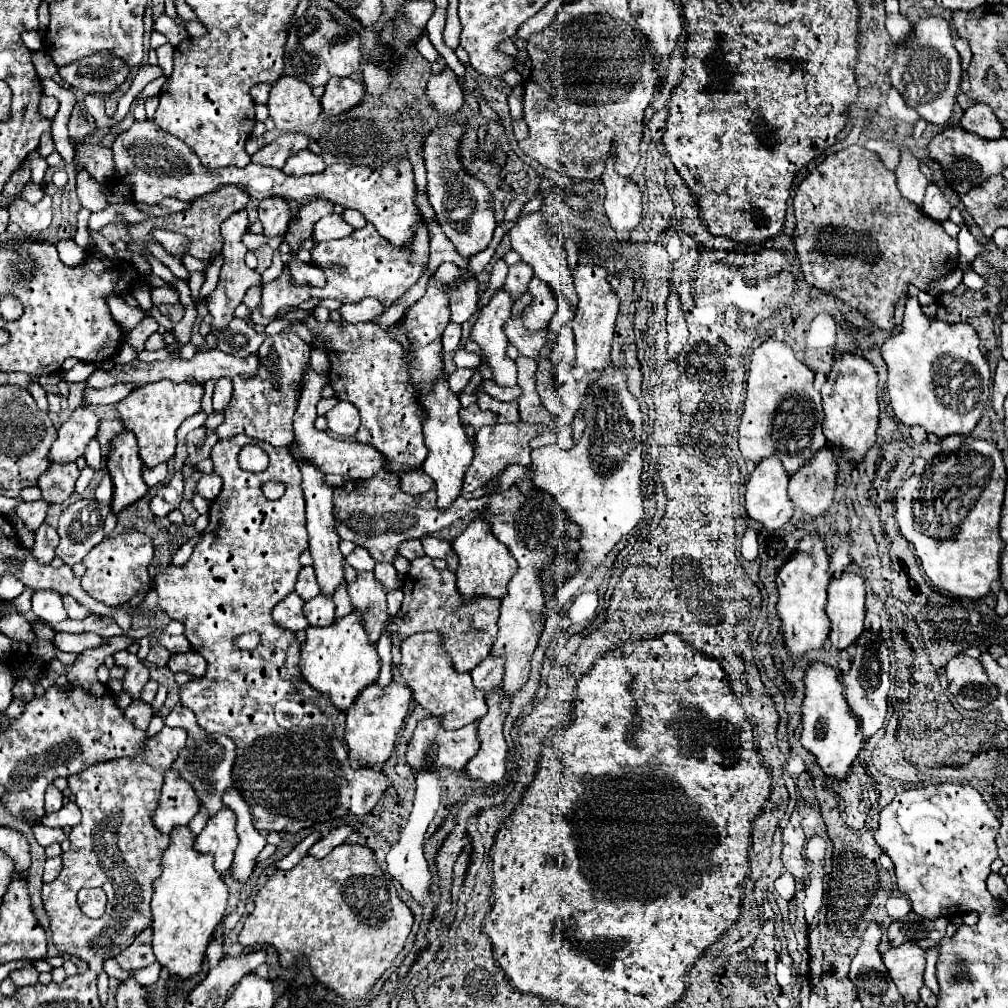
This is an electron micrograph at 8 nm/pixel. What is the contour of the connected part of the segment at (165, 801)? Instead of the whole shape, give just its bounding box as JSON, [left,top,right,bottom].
[152,769,198,833]

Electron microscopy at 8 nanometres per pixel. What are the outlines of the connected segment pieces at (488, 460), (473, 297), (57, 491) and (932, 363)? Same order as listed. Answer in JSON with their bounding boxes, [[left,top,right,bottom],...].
[[464,423,538,491],[450,277,478,325],[38,461,80,503],[882,297,992,439]]

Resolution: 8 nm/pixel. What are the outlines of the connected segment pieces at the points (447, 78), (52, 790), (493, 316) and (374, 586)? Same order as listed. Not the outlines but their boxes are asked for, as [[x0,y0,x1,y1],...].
[[426,67,462,115],[46,785,62,813],[472,289,516,385],[348,571,388,643]]

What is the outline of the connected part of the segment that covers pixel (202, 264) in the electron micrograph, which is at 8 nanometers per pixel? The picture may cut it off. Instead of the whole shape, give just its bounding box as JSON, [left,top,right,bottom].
[182,255,211,273]

